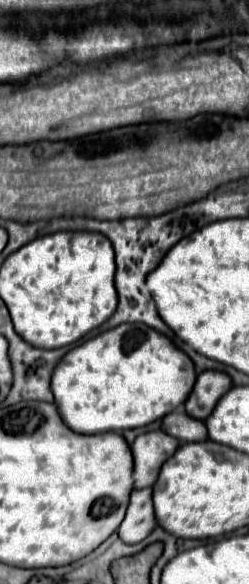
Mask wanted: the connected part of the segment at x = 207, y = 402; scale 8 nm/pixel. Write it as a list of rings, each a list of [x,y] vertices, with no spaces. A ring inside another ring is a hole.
[[[206,370],[198,374],[196,384],[184,402],[186,414],[190,414],[196,420],[206,420],[208,414],[214,410],[216,402],[220,400],[222,394],[226,394],[232,388],[232,380],[224,372],[216,370]]]

